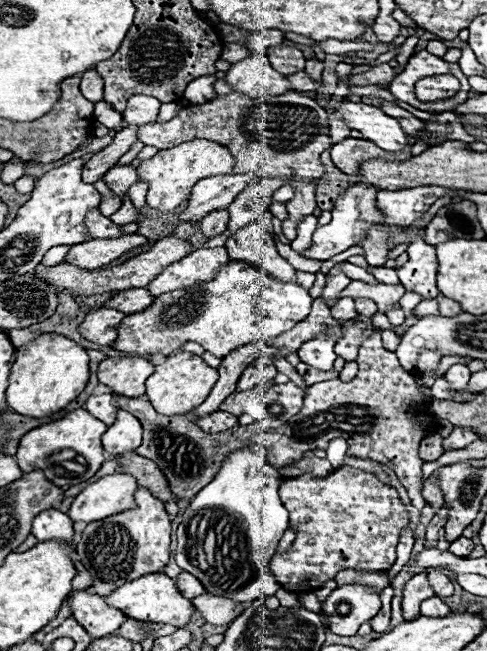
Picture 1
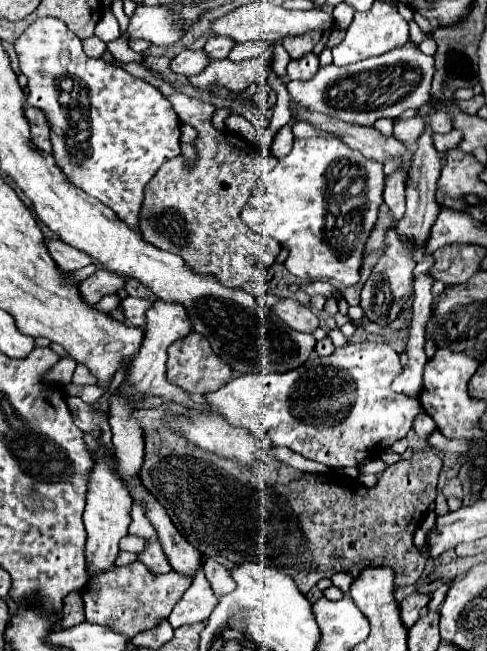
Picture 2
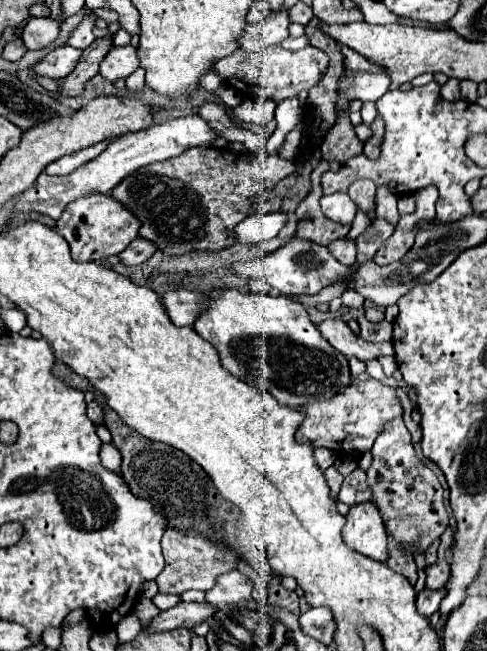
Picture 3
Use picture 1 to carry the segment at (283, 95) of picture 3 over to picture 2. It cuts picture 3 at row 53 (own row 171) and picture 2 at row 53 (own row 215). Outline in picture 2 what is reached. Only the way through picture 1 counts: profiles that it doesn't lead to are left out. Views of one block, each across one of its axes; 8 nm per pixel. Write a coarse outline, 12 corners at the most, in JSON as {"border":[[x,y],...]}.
{"border":[[318,32],[288,36],[284,48],[292,60],[304,58],[320,42]]}

